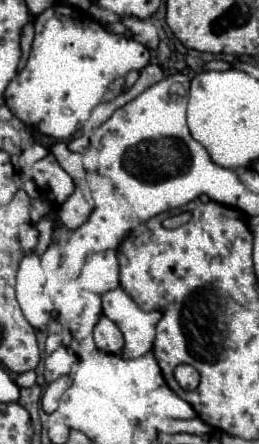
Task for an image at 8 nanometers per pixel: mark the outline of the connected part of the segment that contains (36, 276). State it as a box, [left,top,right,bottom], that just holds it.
[16,252,52,330]

